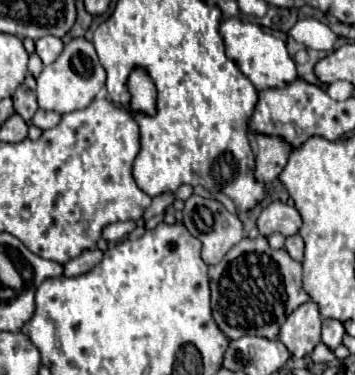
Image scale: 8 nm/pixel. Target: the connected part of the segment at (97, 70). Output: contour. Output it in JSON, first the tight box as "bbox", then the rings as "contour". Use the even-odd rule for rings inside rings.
{"bbox":[38,38,106,114],"contour":[[[74,38],[64,46],[58,60],[44,66],[42,74],[38,76],[38,106],[42,110],[52,110],[58,114],[82,110],[96,98],[104,82],[106,70],[102,68],[92,42],[88,42],[86,38]]]}

